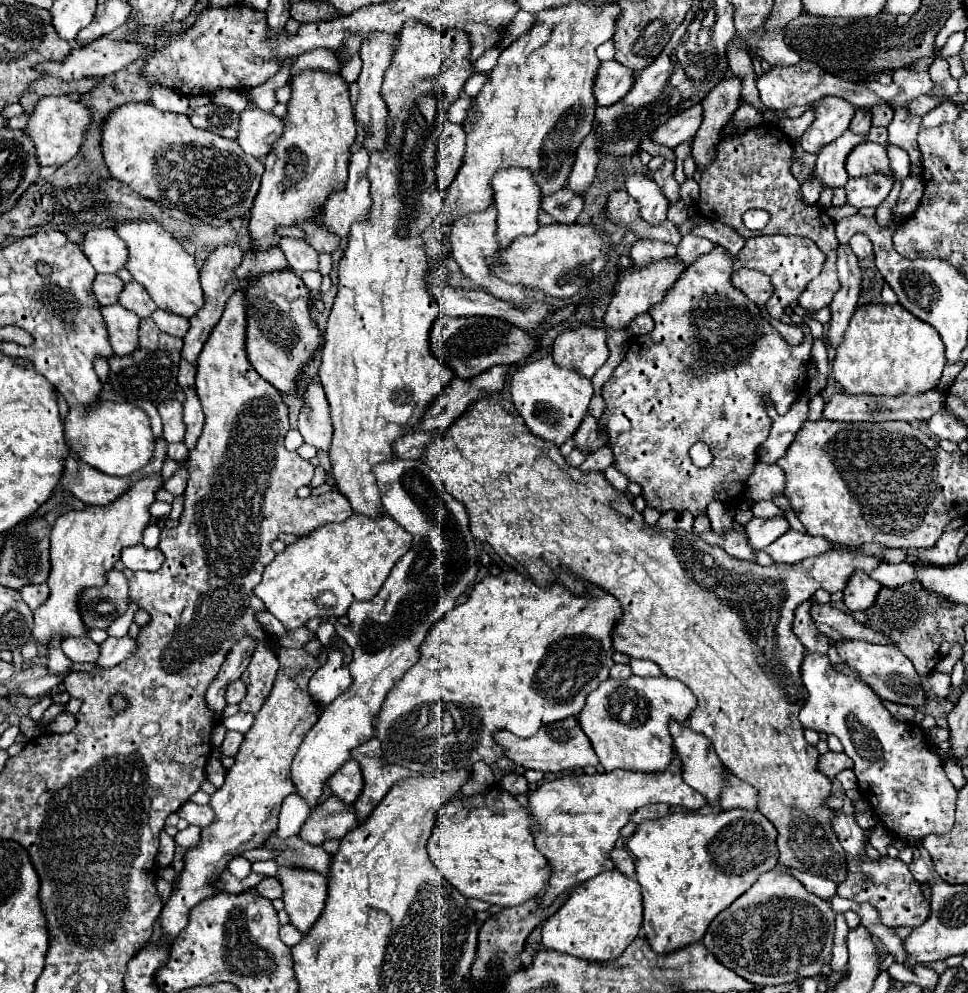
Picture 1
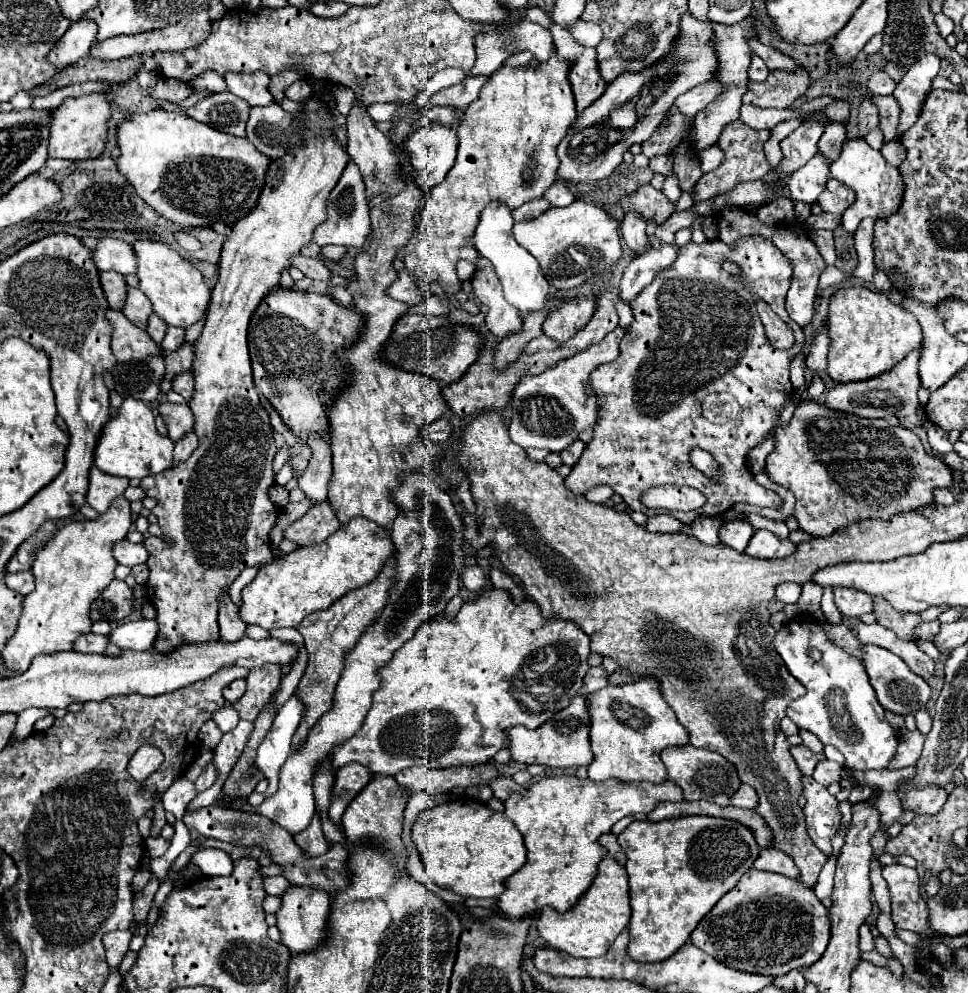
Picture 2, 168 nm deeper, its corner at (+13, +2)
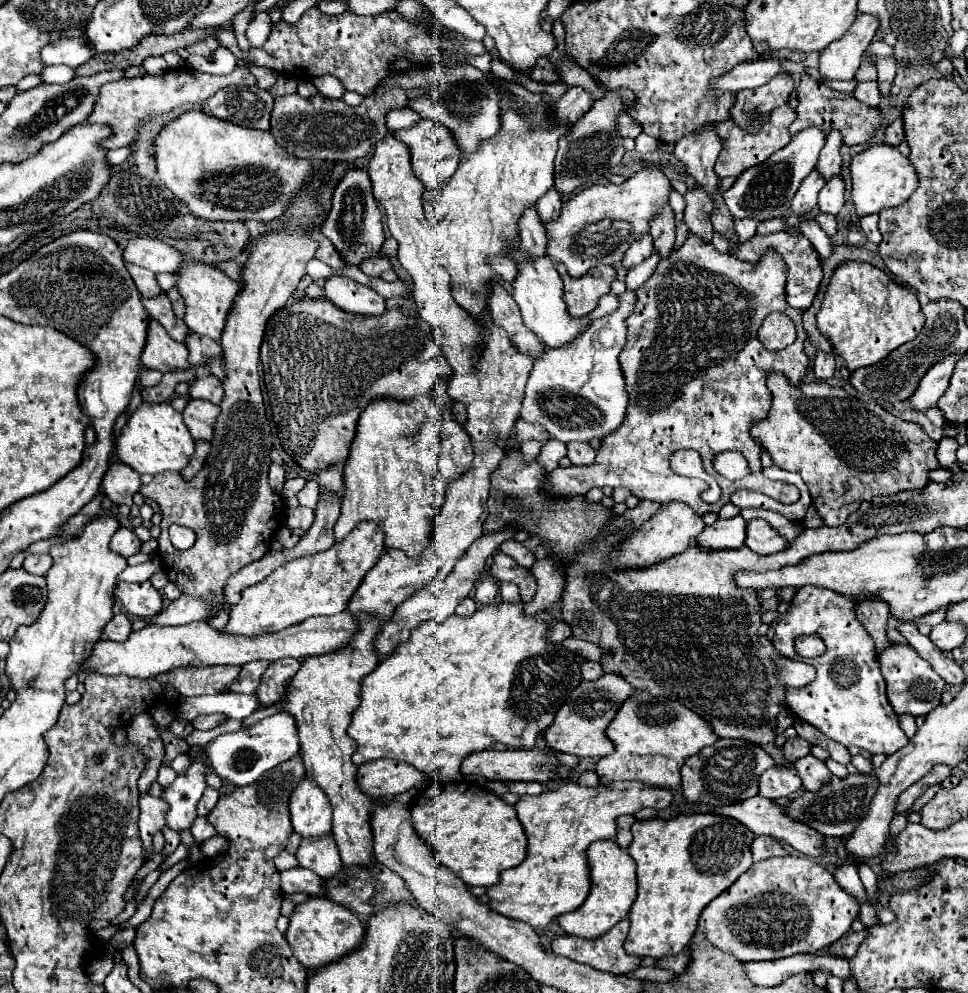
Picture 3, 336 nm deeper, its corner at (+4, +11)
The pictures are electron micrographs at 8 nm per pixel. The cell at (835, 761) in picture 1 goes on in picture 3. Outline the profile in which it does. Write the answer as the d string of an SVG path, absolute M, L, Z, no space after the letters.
M795 736L795 738L787 740L783 748L785 748L785 754L787 754L789 762L795 762L795 760L805 758L805 756L811 754L811 742L807 742L807 740L801 738L801 736Z

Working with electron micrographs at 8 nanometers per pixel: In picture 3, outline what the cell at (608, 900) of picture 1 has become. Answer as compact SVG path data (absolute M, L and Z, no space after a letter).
M615 840L593 842L587 850L587 856L591 864L591 892L577 910L561 914L557 922L569 936L595 940L629 916L629 910L637 898L637 874L635 860L629 856L627 850L621 850Z

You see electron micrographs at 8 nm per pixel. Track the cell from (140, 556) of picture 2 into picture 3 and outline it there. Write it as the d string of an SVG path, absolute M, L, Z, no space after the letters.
M119 528L119 530L113 534L109 546L111 546L113 552L119 552L119 554L123 554L125 558L129 558L129 556L133 556L133 554L137 554L137 552L141 550L141 540L133 534L133 530L129 530L129 528Z

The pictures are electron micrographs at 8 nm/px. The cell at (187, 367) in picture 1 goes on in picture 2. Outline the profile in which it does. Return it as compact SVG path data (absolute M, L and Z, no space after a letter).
M180 373L174 381L172 381L172 389L176 393L180 393L186 401L192 397L194 391L194 375L192 373Z

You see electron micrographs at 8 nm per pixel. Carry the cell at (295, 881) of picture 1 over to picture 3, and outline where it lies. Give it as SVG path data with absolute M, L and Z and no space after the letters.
M309 896L305 902L295 906L289 920L289 930L285 934L287 942L291 944L297 960L311 970L335 962L353 948L357 948L365 932L361 920L351 910L335 904L327 896Z

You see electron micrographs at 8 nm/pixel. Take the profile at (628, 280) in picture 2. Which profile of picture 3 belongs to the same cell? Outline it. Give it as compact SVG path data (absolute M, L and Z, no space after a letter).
M627 290L625 294L621 294L619 308L613 314L597 318L589 326L589 330L583 332L579 338L575 338L571 344L561 348L549 348L535 360L535 366L531 370L531 376L525 388L523 408L521 408L521 418L525 422L543 426L551 438L561 442L573 442L573 440L589 442L591 438L603 438L605 434L619 428L619 424L625 418L627 390L625 390L625 380L623 380L623 372L617 358L627 342L627 318L635 310L635 302L637 302L635 290Z

